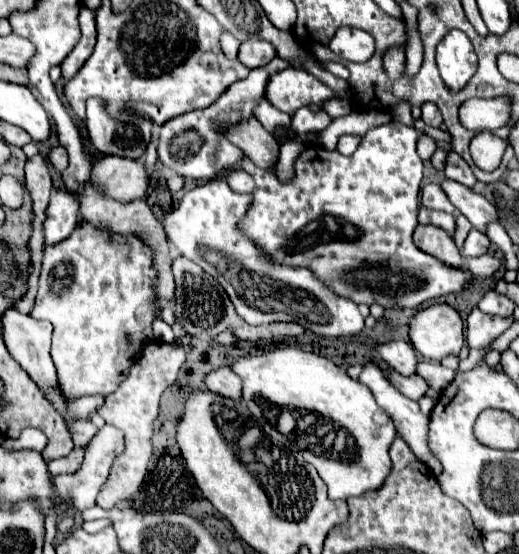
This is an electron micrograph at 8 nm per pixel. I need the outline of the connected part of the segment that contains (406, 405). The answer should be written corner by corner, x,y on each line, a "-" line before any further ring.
373,362
363,364
363,370
361,370
361,382
373,392
377,404
379,404
379,406
391,416
391,420
395,422
397,436
403,438
403,440
407,442
407,446
413,450
413,454
415,454
419,460
423,460
423,464
427,464
435,476
439,476
439,472
441,472
439,462
435,460
435,456
431,456
431,450
427,448
427,424
429,424
429,418
423,416
423,414
419,412
417,402
405,398
399,390
395,390
395,388
387,382
387,378
385,378
385,374
379,370
379,366
375,366

